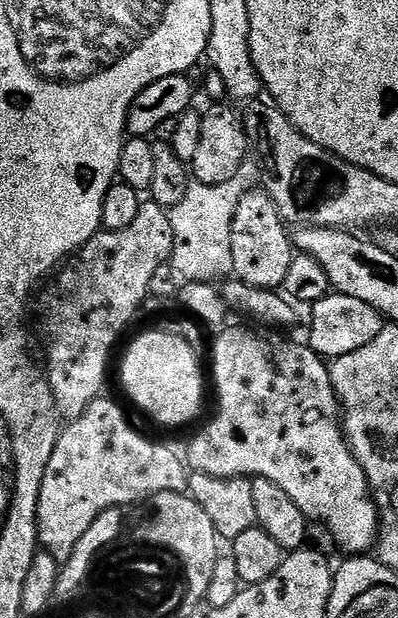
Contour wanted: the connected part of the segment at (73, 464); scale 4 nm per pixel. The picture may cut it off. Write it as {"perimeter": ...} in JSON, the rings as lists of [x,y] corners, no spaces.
{"perimeter":[[[100,396],[80,418],[62,427],[57,444],[53,448],[53,456],[49,456],[49,464],[45,468],[45,476],[41,480],[41,492],[37,516],[39,520],[39,544],[55,558],[66,560],[77,548],[77,540],[89,532],[93,520],[101,516],[101,512],[116,508],[127,508],[130,502],[139,502],[142,498],[154,499],[161,492],[184,493],[189,486],[189,470],[184,462],[167,446],[159,442],[150,442],[143,434],[138,434],[131,427],[127,414],[107,396]]]}

